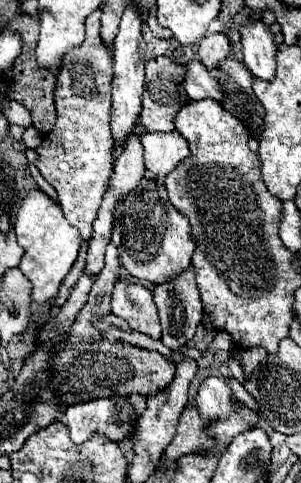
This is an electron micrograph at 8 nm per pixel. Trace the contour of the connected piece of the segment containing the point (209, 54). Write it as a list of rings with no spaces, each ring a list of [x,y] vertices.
[[[222,33],[208,35],[198,45],[198,59],[208,67],[208,71],[218,67],[218,61],[222,61],[228,55],[230,41]]]

